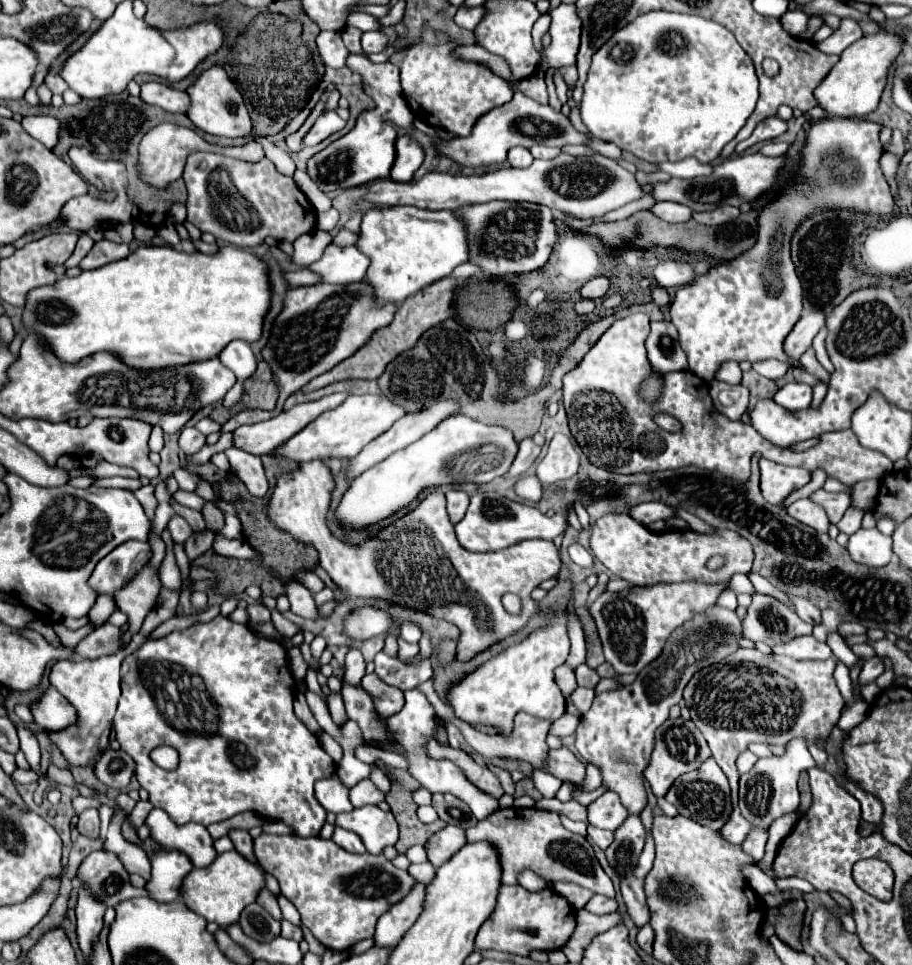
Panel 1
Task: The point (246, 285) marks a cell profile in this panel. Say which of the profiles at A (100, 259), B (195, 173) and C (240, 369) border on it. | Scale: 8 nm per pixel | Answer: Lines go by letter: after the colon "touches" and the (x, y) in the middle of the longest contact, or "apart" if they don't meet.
A: touches (108, 262)
B: touches (235, 245)
C: touches (231, 341)

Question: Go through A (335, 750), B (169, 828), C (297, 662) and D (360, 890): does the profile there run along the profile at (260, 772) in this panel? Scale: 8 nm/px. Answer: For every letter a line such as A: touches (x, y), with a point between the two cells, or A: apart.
A: touches (325, 751)
B: touches (176, 822)
C: touches (290, 668)
D: touches (306, 837)

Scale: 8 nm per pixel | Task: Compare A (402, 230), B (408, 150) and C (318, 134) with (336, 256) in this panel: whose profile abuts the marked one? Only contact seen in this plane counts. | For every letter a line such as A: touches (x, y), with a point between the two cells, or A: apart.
A: touches (367, 256)
B: apart
C: apart

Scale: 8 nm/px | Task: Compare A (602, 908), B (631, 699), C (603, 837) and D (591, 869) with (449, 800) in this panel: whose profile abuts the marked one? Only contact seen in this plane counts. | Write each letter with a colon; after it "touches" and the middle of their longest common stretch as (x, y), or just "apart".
A: apart
B: apart
C: apart
D: touches (473, 825)

